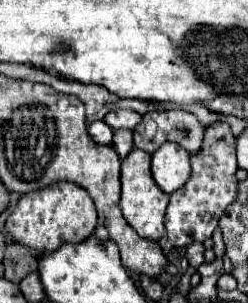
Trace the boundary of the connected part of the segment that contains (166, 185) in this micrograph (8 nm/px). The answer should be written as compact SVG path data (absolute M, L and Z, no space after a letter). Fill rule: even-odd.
M172 141L162 143L152 153L152 175L164 193L176 191L190 177L188 151Z

